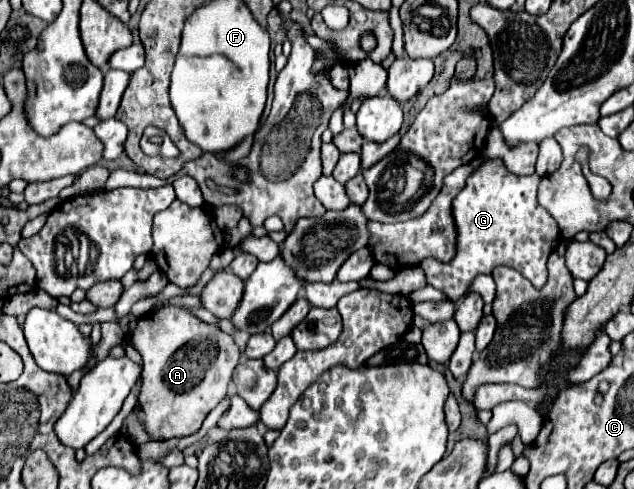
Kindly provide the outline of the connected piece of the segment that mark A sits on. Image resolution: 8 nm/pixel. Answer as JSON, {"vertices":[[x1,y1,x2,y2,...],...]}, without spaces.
{"vertices":[[164,308,156,312,148,312,140,318,138,328,128,336,128,340,136,346,142,356,142,388,140,388,140,404,146,420,146,430,154,440,170,440,192,436,200,430,204,418,220,404,228,394,228,382,232,378,234,368,240,364,240,348,232,340,230,334,224,334,214,324,206,324,192,316,182,308]]}

